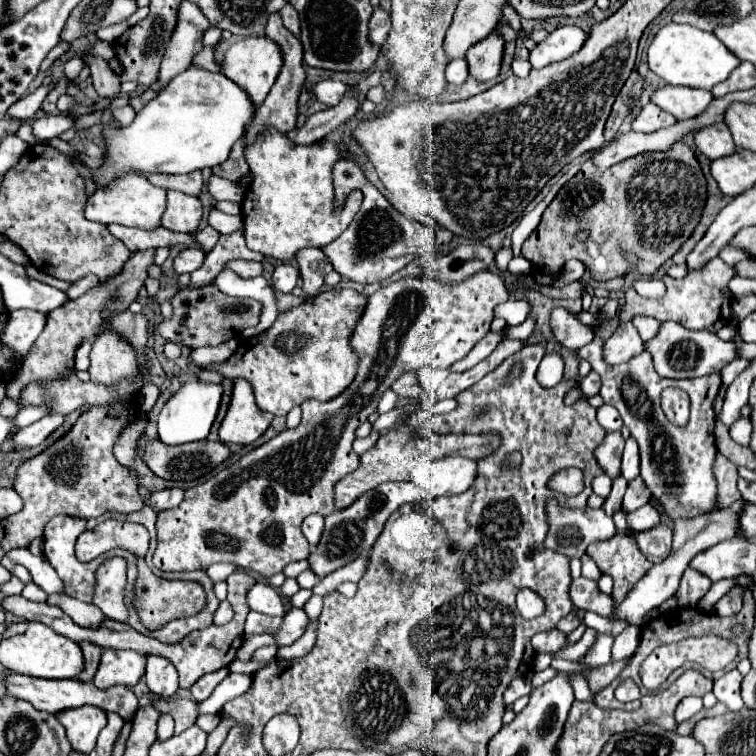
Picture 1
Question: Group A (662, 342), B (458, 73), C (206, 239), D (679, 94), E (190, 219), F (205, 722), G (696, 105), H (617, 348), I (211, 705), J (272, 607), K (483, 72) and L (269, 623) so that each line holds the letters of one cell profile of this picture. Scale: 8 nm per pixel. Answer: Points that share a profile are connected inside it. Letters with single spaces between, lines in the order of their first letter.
A
B
C
D G
E
F
H
I
J
K
L

